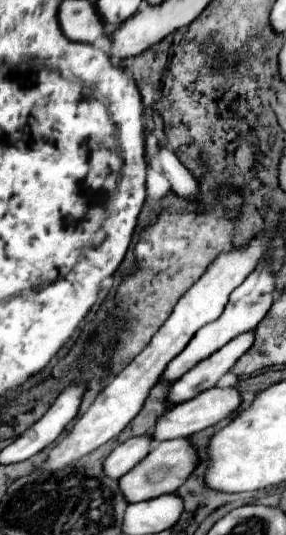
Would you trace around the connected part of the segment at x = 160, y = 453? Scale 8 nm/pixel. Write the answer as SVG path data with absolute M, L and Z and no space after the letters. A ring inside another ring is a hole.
M188 439L162 441L136 467L132 467L122 479L118 479L118 487L126 503L148 501L166 493L174 493L186 481L186 477L194 471L196 465L198 465L198 455Z

